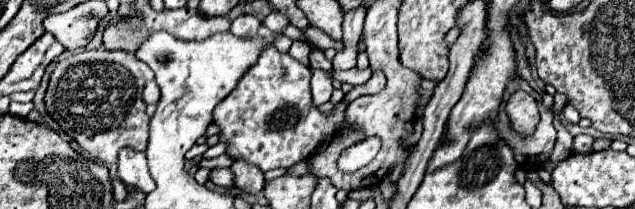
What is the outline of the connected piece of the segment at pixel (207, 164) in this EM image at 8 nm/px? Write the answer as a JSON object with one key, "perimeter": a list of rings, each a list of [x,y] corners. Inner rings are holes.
{"perimeter":[[[221,154],[217,158],[211,158],[211,160],[203,160],[201,166],[203,168],[229,168],[233,164],[233,158],[229,154]]]}

